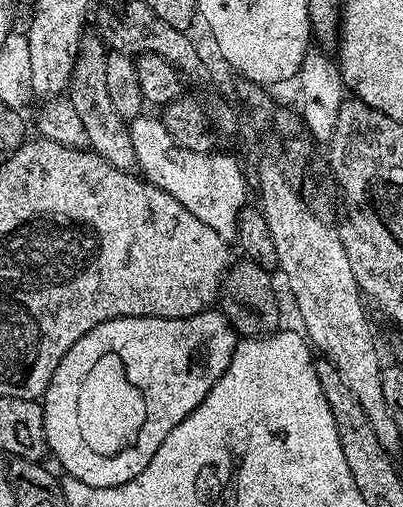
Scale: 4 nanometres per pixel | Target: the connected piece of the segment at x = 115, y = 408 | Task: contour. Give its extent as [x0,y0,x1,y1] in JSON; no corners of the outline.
[42,308,238,486]

